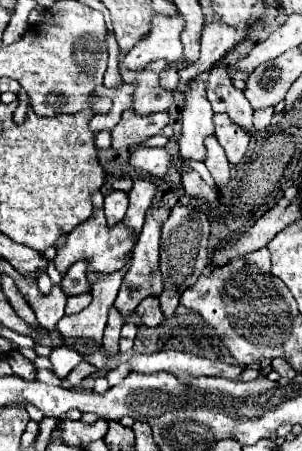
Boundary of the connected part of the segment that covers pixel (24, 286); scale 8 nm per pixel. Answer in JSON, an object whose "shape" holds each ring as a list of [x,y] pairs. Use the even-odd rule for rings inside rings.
{"shape":[[[26,279],[16,281],[16,285],[22,291],[22,295],[26,297],[26,301],[32,305],[32,309],[36,313],[36,319],[38,319],[38,325],[48,329],[52,333],[52,337],[54,337],[54,345],[58,345],[60,335],[58,335],[54,325],[64,315],[64,305],[66,305],[64,291],[58,287],[58,291],[54,291],[52,295],[42,295],[38,291],[38,287],[30,285]]]}

